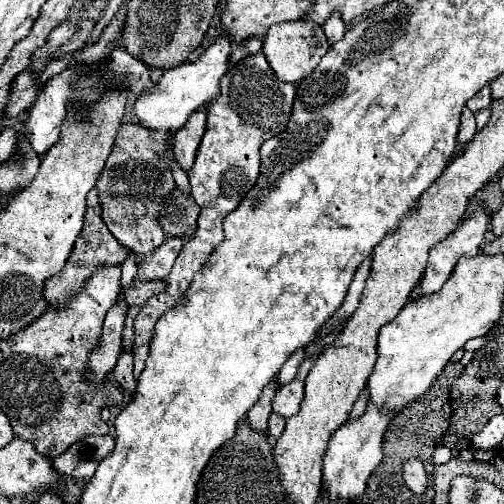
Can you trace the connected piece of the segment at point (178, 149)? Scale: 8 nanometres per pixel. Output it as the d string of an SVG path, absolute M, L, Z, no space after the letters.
M197 110L197 114L191 114L189 122L185 122L185 126L173 136L173 156L185 172L189 172L195 162L195 152L205 132L205 118L207 110Z

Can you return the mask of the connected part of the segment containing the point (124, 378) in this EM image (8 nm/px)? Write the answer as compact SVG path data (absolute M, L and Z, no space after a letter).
M123 350L119 354L119 360L113 368L113 378L125 392L135 392L137 382L133 378L133 352L131 350Z

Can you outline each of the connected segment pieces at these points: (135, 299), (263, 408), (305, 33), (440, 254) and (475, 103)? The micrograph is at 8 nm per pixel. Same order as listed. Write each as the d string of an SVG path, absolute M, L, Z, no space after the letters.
M135 280L133 286L125 290L125 300L129 306L145 306L151 296L163 292L165 288L165 280Z
M273 378L261 392L261 398L255 402L255 406L247 412L247 422L249 422L251 430L267 434L267 418L271 414L271 400L273 400L275 392L277 392L277 380Z
M295 20L295 22L279 22L273 24L265 38L263 38L263 54L267 56L269 66L277 74L281 82L299 82L311 74L313 68L317 68L323 54L327 54L331 48L329 40L325 38L325 32L321 26L309 20Z
M477 210L471 214L471 218L463 220L455 232L451 232L443 242L431 248L427 268L419 280L421 296L435 294L441 290L443 282L453 272L457 260L461 256L473 258L479 252L483 234L489 226L489 214L483 210Z
M483 86L483 88L467 102L467 108L469 108L471 112L477 112L477 110L489 108L489 106L491 106L491 90L489 90L489 86Z

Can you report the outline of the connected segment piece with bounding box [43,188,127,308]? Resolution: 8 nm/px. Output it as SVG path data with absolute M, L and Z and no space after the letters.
M93 188L87 194L87 214L85 214L85 224L83 230L73 246L73 252L67 260L67 264L63 266L63 270L59 274L55 274L53 278L49 278L45 282L45 300L49 308L63 308L65 302L69 300L71 294L77 294L77 290L81 290L85 278L91 276L91 272L103 264L123 264L123 260L127 258L127 250L113 238L113 234L107 230L107 226L101 220L101 206L97 202L97 188Z

